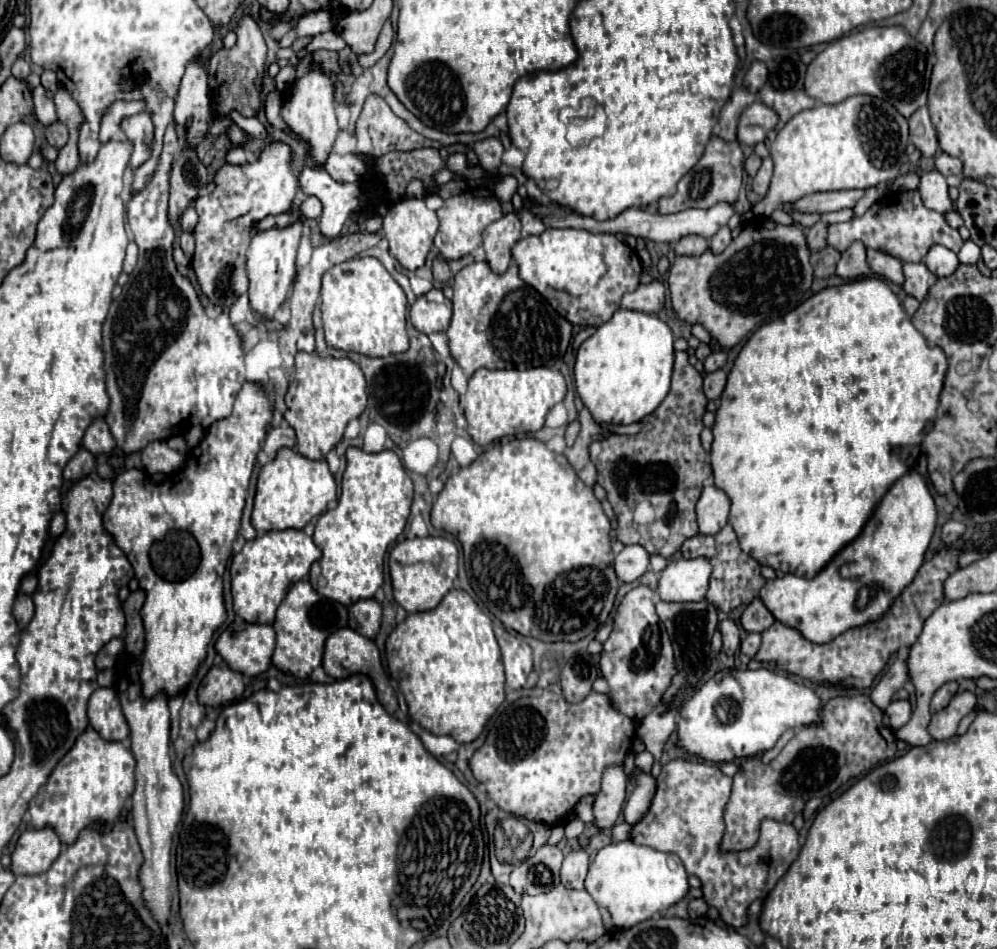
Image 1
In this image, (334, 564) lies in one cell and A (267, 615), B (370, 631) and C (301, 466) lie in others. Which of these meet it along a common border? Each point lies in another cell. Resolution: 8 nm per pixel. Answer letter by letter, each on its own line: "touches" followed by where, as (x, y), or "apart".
A: touches (316, 560)
B: touches (360, 600)
C: touches (328, 509)

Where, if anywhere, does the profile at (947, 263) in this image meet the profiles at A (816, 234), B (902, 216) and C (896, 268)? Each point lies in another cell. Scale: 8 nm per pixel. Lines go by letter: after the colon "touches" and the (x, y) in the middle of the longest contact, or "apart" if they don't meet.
A: apart
B: touches (939, 244)
C: apart

